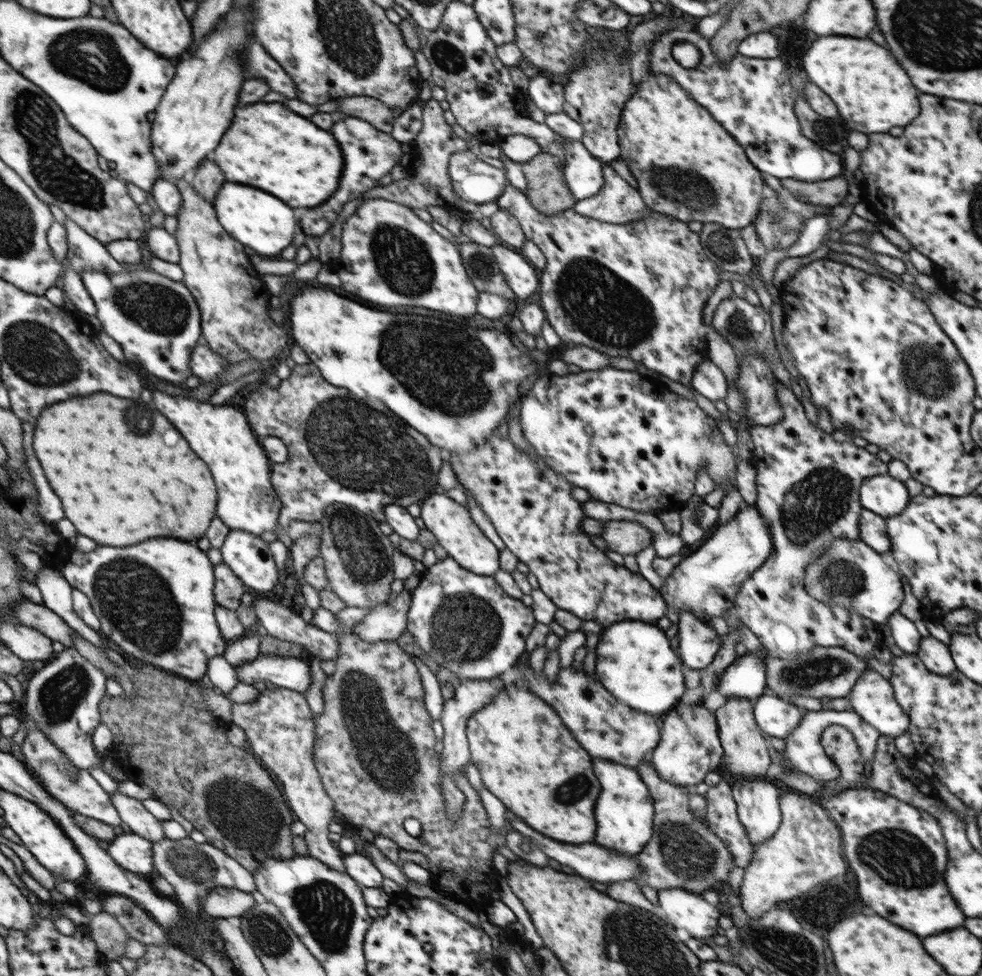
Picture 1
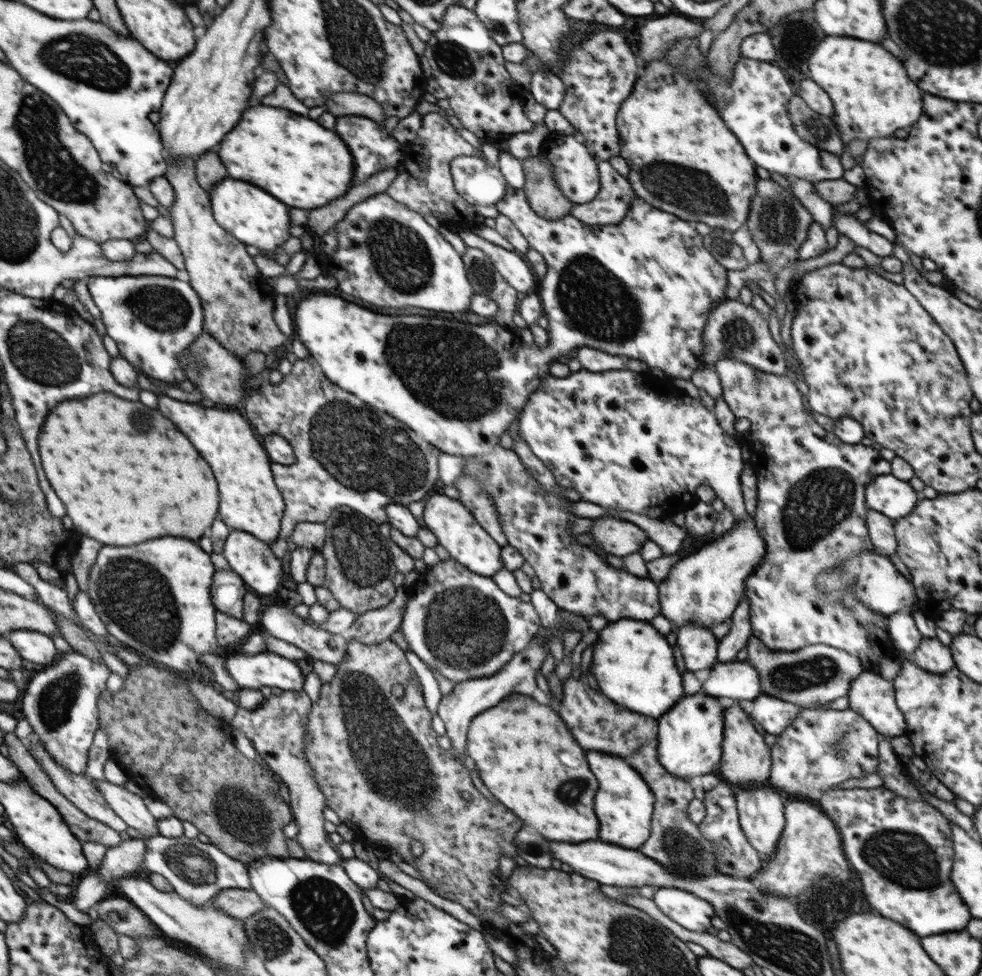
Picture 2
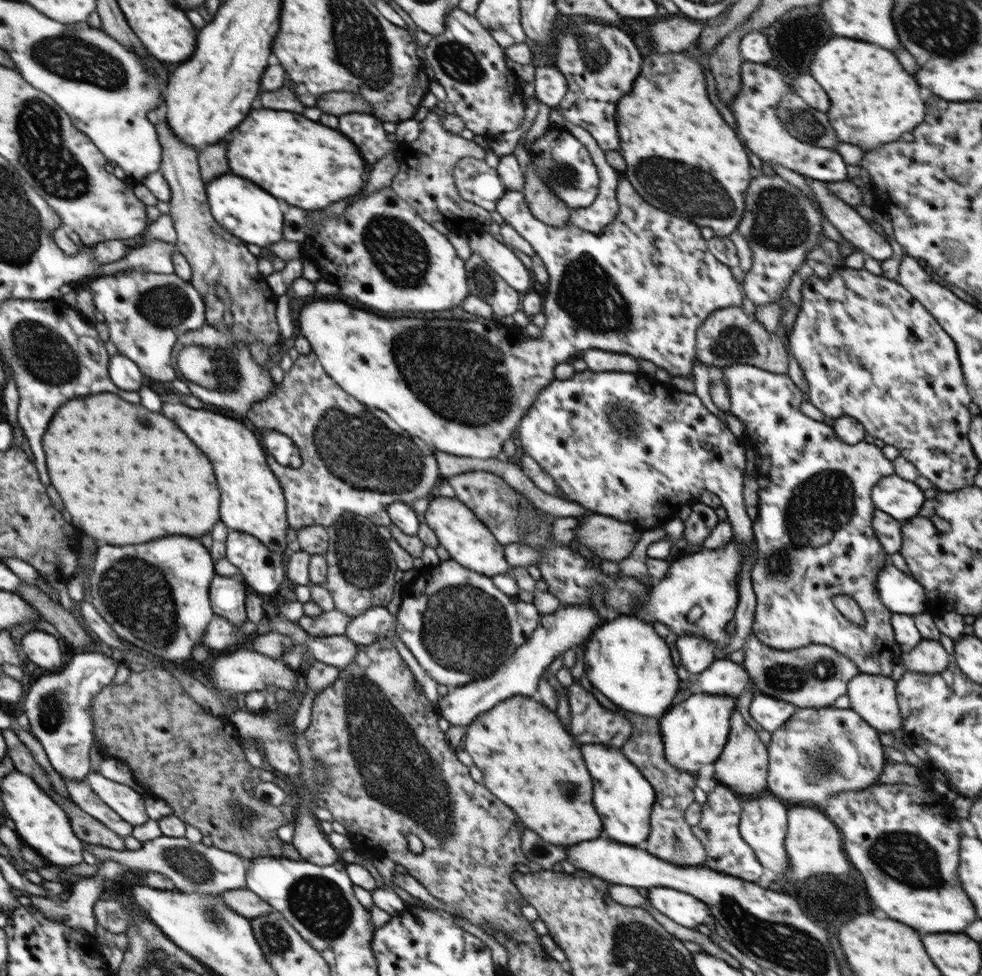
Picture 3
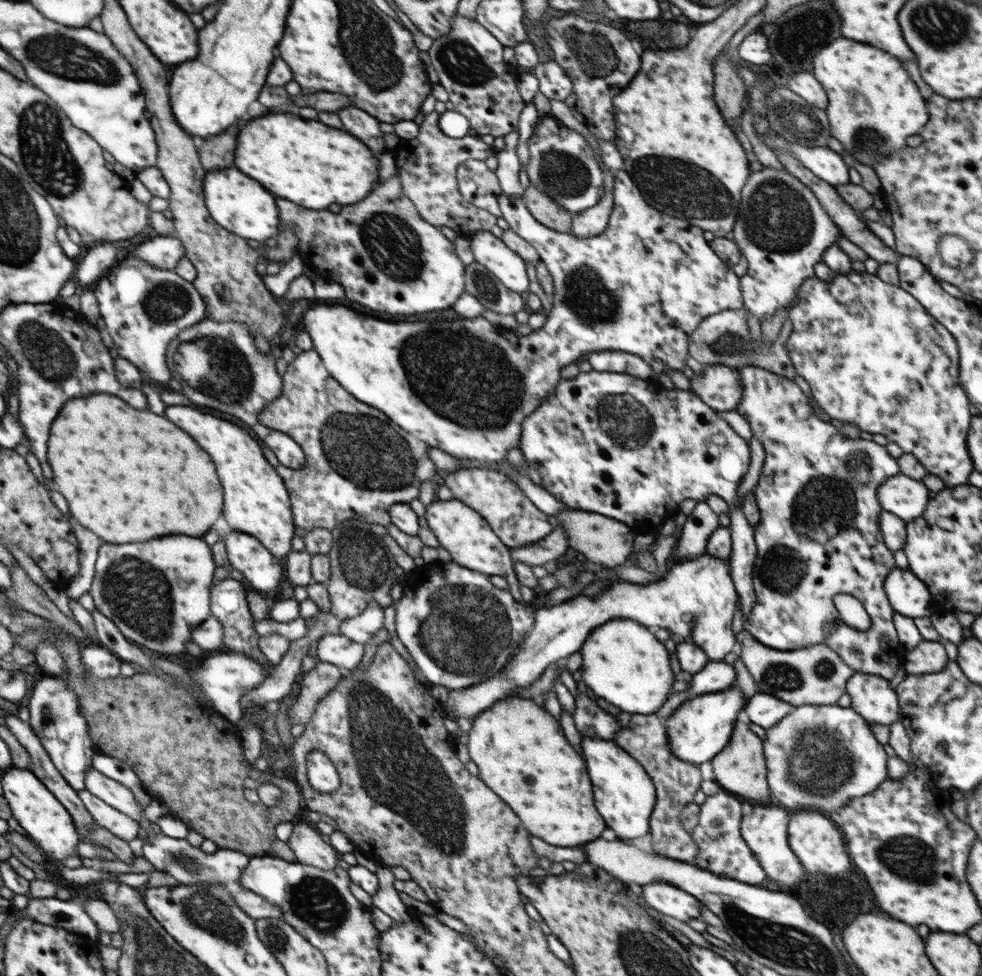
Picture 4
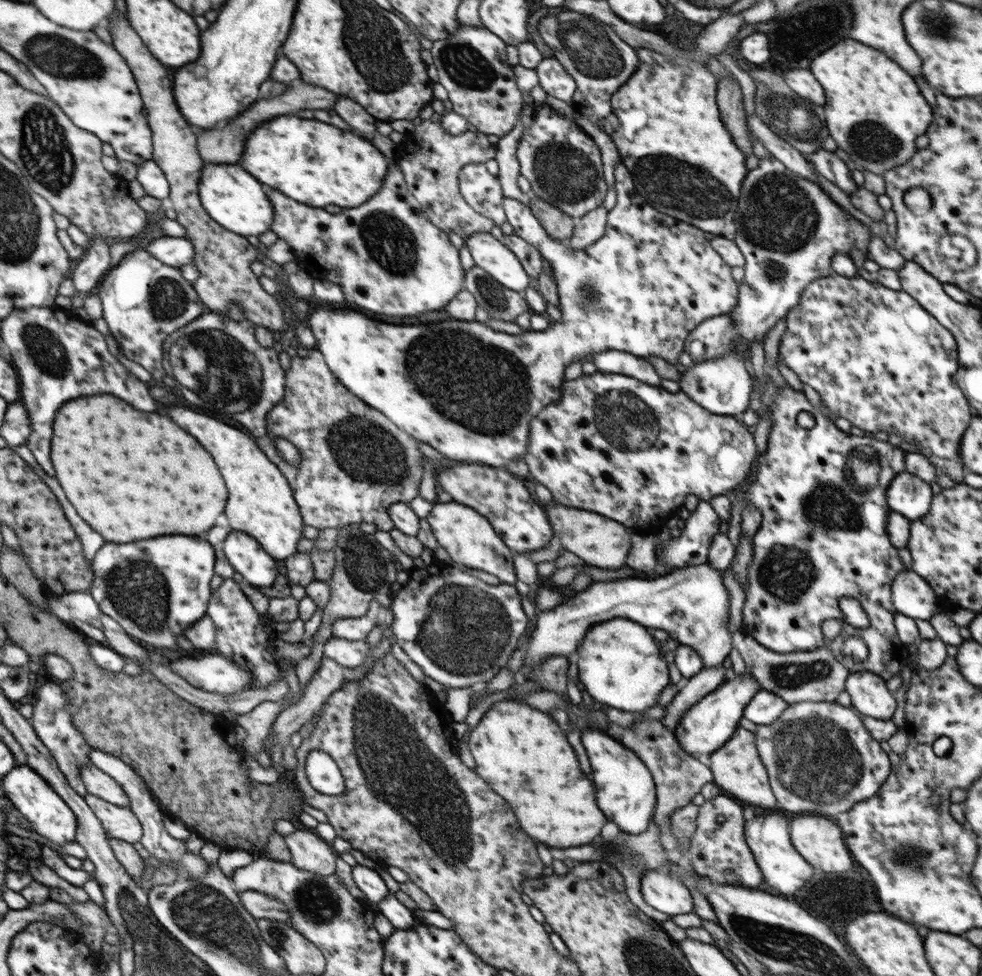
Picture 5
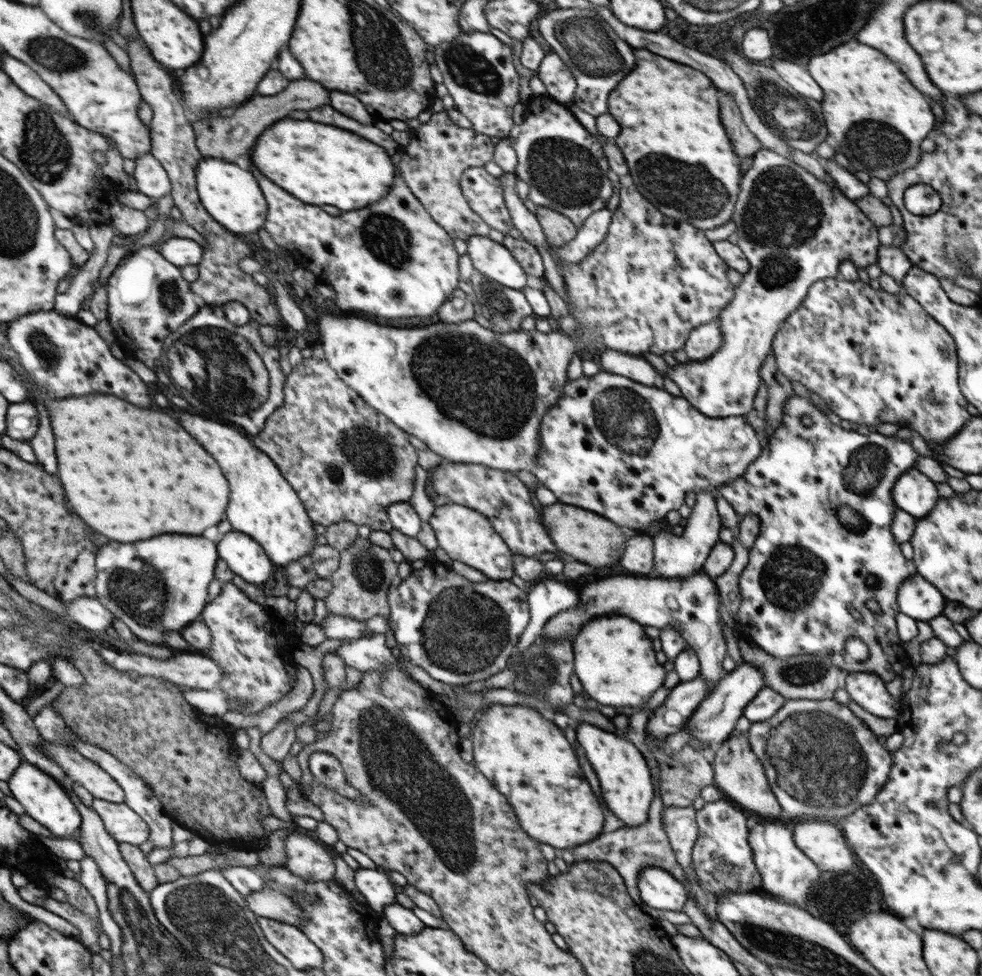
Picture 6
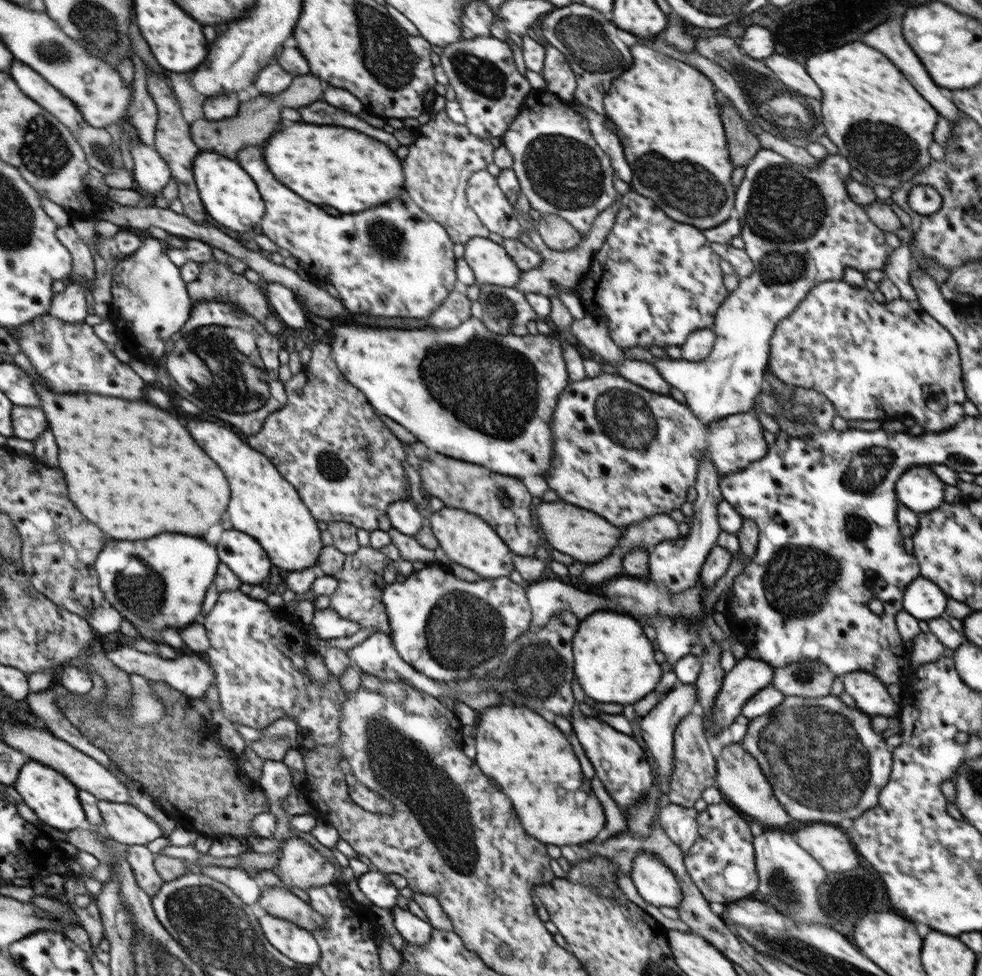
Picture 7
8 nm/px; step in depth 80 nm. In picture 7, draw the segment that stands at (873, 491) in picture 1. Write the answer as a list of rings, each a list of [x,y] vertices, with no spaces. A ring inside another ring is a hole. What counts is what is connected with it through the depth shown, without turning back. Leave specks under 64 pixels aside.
[[[918,465],[902,474],[901,478],[896,481],[895,491],[899,504],[907,506],[919,515],[938,508],[944,502],[944,486],[946,483],[937,478],[932,468],[928,468],[928,465]]]

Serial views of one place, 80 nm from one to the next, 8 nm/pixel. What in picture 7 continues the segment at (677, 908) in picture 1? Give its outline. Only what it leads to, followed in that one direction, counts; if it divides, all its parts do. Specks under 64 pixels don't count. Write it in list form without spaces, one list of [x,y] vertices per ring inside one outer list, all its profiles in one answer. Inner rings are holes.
[[[638,852],[632,861],[630,878],[637,892],[652,906],[677,906],[683,893],[672,870],[654,854]]]

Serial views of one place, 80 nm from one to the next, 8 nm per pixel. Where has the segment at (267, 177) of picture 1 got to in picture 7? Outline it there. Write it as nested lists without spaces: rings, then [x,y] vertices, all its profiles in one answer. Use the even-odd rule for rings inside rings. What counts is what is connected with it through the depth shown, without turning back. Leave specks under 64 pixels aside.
[[[292,124],[268,140],[264,158],[272,174],[312,204],[332,206],[344,214],[362,212],[396,198],[404,188],[402,164],[382,142],[342,126]]]

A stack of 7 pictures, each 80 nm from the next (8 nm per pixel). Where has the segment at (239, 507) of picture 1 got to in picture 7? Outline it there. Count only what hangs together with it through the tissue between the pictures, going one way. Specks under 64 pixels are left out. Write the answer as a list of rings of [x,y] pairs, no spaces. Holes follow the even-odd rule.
[[[200,420],[188,422],[188,426],[192,426],[196,442],[224,466],[224,474],[228,474],[228,482],[232,482],[232,510],[228,510],[228,514],[233,528],[252,535],[267,552],[273,566],[284,573],[316,566],[323,547],[317,520],[302,502],[298,491],[279,474],[271,459],[254,450],[250,443],[242,442],[234,431],[218,424]]]

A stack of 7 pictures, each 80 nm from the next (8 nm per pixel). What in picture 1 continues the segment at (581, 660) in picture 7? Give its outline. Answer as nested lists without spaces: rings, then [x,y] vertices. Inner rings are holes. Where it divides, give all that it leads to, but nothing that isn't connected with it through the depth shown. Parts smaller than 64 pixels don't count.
[[[618,621],[603,629],[594,649],[597,658],[595,674],[599,677],[602,686],[620,702],[646,714],[659,716],[672,709],[680,702],[686,687],[684,666],[682,660],[678,658],[678,652],[674,652],[670,646],[670,637],[671,633],[664,632],[656,624],[642,621]]]

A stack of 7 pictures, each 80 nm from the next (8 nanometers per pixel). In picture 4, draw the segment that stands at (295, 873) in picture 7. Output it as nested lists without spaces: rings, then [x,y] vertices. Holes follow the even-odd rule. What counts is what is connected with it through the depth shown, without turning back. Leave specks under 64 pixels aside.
[[[298,820],[287,844],[298,863],[323,871],[336,869],[340,855],[320,832],[307,822]]]

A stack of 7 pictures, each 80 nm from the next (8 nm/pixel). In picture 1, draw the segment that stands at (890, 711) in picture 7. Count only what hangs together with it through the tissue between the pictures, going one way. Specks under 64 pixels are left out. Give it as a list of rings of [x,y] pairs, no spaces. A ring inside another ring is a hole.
[[[864,671],[856,681],[856,684],[852,687],[846,700],[850,703],[850,710],[859,714],[881,735],[896,738],[909,729],[908,715],[896,702],[891,682],[888,679],[884,679],[877,671]]]

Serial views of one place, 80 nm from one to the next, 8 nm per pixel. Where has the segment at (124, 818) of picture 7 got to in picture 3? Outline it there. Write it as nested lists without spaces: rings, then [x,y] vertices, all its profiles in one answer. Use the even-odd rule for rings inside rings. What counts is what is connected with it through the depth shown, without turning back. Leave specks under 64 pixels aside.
[[[67,778],[63,779],[72,802],[78,805],[83,812],[86,812],[92,819],[104,824],[104,826],[118,834],[122,839],[132,835],[132,824],[126,822],[112,807],[108,806],[84,780],[74,782]]]

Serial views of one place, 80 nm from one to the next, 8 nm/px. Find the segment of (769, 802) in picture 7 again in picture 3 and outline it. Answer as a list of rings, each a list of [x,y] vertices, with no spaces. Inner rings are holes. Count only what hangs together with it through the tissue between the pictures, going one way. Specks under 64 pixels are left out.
[[[733,710],[728,740],[716,762],[713,762],[715,766],[713,777],[734,792],[752,794],[752,796],[758,797],[768,792],[768,763],[767,745],[760,741],[757,731],[744,721],[740,711]]]

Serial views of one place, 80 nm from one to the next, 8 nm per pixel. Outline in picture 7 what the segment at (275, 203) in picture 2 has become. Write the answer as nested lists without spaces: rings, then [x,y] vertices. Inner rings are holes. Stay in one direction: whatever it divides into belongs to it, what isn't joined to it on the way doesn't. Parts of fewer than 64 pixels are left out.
[[[200,151],[194,162],[194,177],[207,214],[218,226],[233,235],[253,230],[265,211],[264,200],[258,194],[258,187],[236,160],[230,160],[216,151]]]

